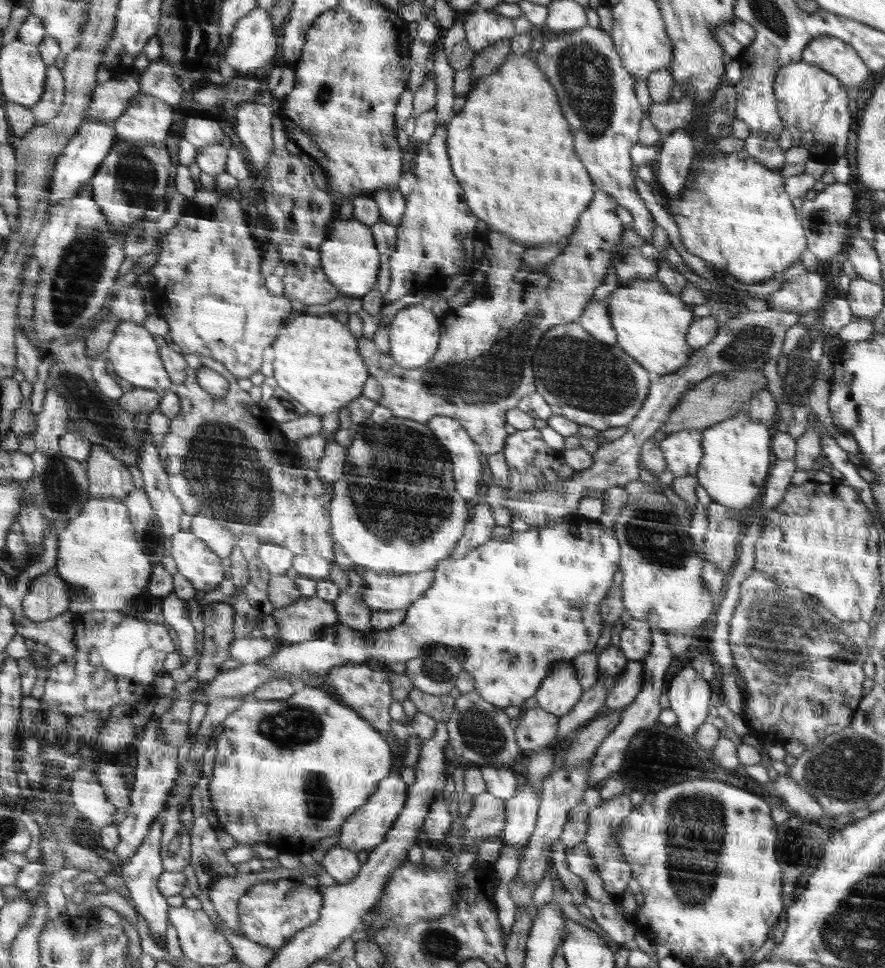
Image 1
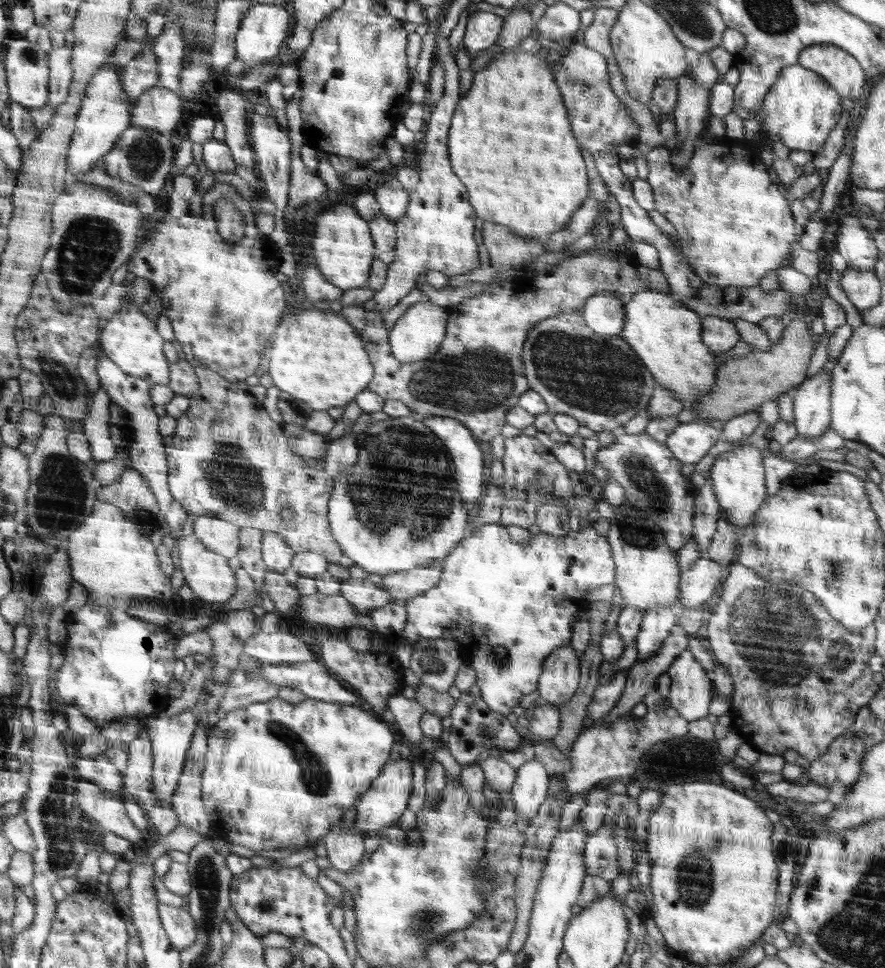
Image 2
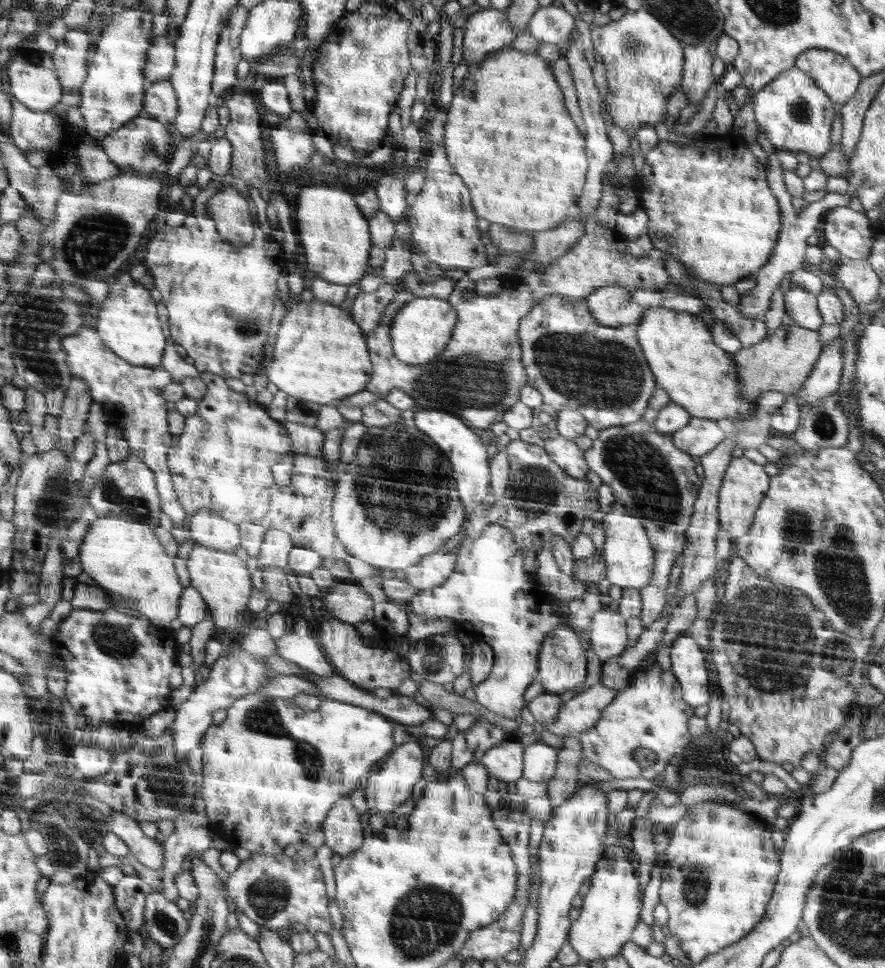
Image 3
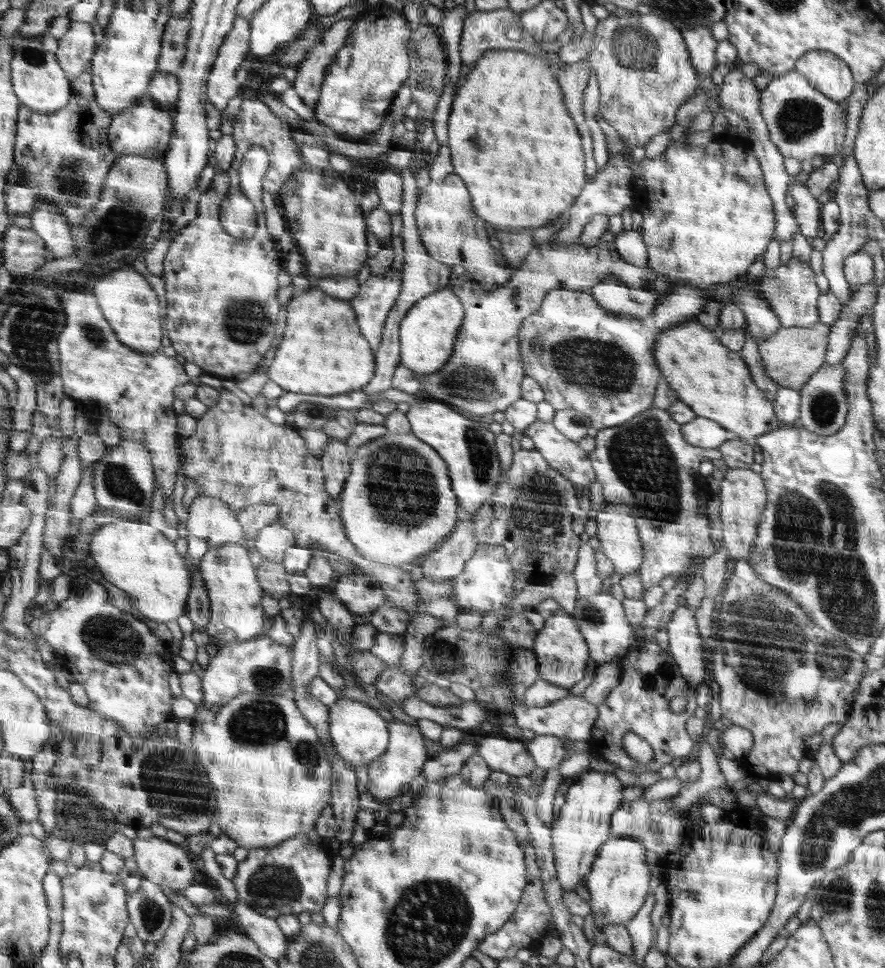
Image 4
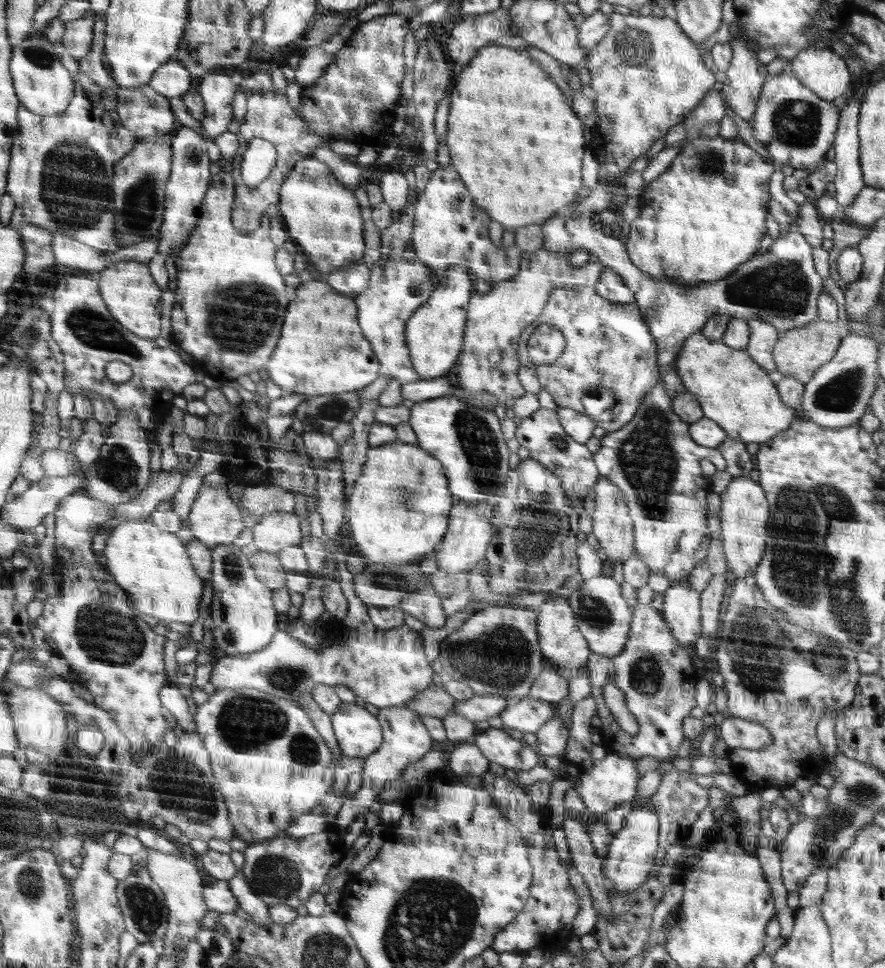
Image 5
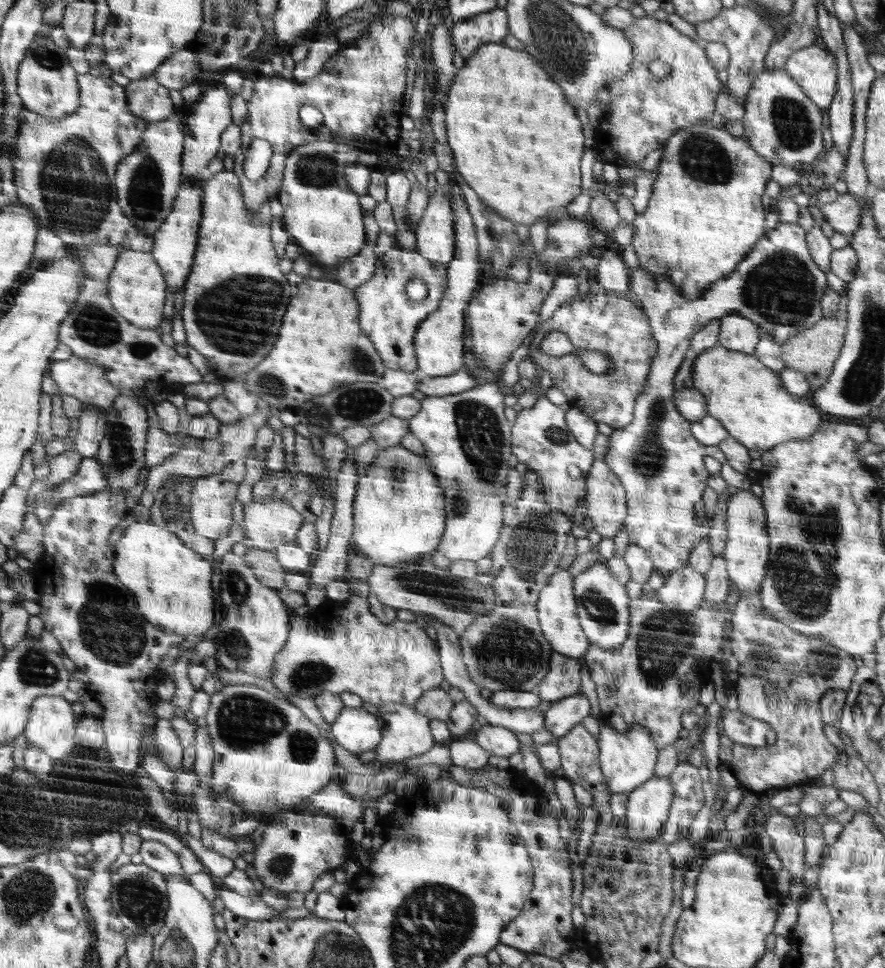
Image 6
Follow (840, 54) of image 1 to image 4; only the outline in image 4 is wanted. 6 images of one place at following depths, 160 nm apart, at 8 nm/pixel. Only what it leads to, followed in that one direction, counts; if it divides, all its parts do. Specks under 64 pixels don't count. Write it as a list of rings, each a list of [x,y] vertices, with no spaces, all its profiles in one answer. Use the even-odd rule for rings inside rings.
[[[808,51],[806,55],[795,63],[795,70],[803,73],[810,83],[832,100],[846,102],[856,86],[851,67],[835,53],[830,51]]]

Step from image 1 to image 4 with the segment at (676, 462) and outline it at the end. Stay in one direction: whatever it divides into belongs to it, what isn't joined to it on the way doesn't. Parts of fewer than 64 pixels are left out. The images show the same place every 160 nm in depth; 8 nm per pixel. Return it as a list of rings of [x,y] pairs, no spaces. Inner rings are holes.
[[[698,416],[682,426],[683,436],[687,439],[688,444],[700,448],[717,449],[727,441],[726,431],[722,425],[717,424],[714,420]]]

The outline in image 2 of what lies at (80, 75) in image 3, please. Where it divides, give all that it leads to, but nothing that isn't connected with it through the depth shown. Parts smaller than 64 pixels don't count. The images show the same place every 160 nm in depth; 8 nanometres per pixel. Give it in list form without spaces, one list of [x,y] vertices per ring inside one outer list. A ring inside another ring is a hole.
[[[65,44],[51,49],[51,86],[47,106],[57,107],[69,95],[69,86],[73,83],[72,49]]]

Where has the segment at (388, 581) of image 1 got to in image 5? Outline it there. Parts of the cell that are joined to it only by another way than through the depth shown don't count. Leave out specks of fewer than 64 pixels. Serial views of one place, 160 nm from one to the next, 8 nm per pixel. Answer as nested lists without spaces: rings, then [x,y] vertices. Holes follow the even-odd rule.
[[[458,500],[450,513],[450,526],[447,534],[433,552],[439,570],[449,573],[467,573],[472,570],[485,558],[492,533],[491,522],[483,515],[483,505],[473,505]]]

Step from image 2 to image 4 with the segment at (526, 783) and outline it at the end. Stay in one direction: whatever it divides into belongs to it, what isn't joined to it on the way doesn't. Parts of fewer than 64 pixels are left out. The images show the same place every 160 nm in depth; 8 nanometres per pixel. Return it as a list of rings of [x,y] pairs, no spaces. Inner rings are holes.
[[[551,734],[536,735],[534,739],[524,742],[536,768],[550,772],[566,759],[564,739],[560,737]]]

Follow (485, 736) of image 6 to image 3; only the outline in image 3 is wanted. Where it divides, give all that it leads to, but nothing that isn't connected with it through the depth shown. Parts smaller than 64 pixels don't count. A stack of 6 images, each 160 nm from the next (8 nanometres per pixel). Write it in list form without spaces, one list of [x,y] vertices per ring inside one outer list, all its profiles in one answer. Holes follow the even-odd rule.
[[[517,737],[490,747],[483,755],[480,763],[486,768],[489,777],[508,784],[522,777],[523,746]]]

